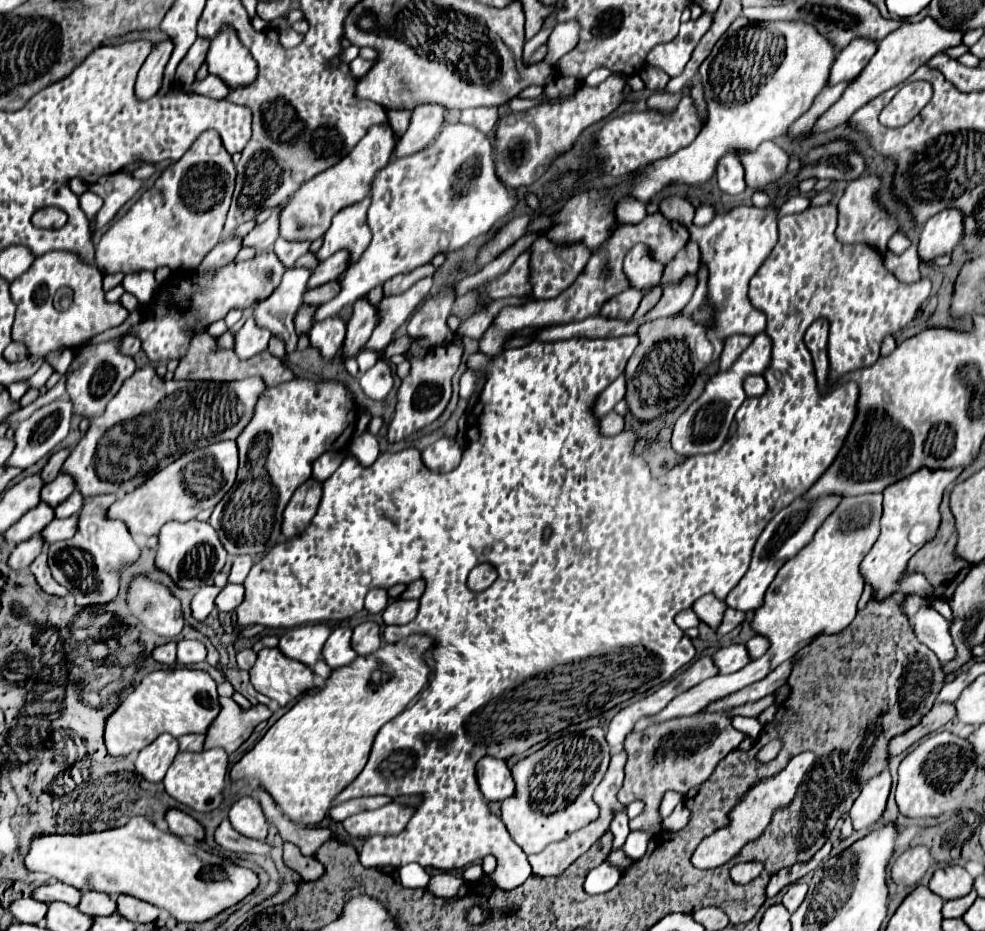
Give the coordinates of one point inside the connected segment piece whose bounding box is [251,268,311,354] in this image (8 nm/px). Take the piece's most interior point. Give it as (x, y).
(277, 312)

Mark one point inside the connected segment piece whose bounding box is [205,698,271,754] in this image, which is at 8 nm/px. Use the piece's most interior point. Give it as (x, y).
(233, 726)

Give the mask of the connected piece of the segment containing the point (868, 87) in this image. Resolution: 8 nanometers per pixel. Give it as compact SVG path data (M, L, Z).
M925 18L919 24L903 24L901 28L897 28L895 32L891 32L887 38L883 38L877 46L875 56L871 58L871 62L863 68L863 72L845 88L843 96L823 114L819 116L819 120L813 124L813 128L809 130L809 134L821 134L821 132L829 132L835 130L837 126L845 124L849 120L849 116L859 110L861 106L865 106L869 100L873 100L875 96L879 96L881 92L905 82L905 78L909 78L921 64L925 64L931 56L943 52L949 46L957 46L961 44L963 32L955 32L955 30L943 30L933 18Z

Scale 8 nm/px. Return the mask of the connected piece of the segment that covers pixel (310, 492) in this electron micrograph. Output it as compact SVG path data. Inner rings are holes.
M313 478L303 482L303 486L295 490L291 502L283 512L283 534L287 538L299 536L311 524L317 512L319 500L321 500L321 482Z

